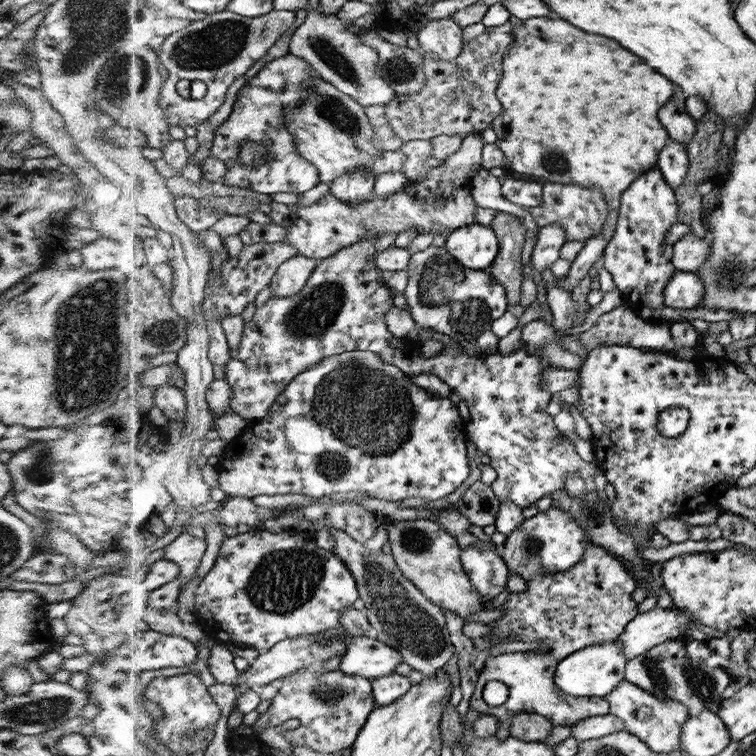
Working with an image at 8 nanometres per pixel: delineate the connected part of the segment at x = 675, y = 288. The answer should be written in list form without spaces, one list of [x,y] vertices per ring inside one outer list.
[[[676,271],[668,281],[666,288],[666,305],[670,308],[698,308],[703,301],[706,287],[703,279],[696,273]]]

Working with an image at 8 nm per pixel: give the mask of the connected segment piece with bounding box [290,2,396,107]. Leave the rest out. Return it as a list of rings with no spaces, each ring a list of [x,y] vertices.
[[[317,2],[307,13],[303,25],[294,33],[290,52],[308,60],[328,82],[351,94],[365,107],[388,104],[395,98],[396,92],[379,76],[377,70],[379,58],[376,49],[367,45],[362,36],[346,29],[346,23],[337,15],[319,13],[316,7]]]

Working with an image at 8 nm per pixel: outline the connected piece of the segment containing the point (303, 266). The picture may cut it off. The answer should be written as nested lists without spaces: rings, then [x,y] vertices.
[[[298,255],[285,262],[274,277],[271,288],[274,296],[290,298],[300,294],[319,267],[317,258]]]

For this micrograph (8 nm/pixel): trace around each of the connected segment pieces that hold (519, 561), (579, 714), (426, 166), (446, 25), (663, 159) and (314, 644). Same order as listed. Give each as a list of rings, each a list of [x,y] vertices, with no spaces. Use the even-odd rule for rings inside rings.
[[[550,507],[546,511],[538,511],[536,516],[524,519],[513,531],[506,534],[506,542],[499,549],[505,559],[510,575],[520,574],[527,582],[539,574],[564,572],[578,564],[584,557],[588,542],[583,528],[576,524],[568,511]]]
[[[510,652],[491,655],[484,662],[484,668],[476,680],[476,688],[470,698],[470,714],[491,714],[498,717],[499,729],[497,737],[500,739],[511,736],[512,717],[518,713],[534,713],[551,719],[554,726],[571,727],[585,718],[602,716],[611,712],[610,703],[605,697],[575,697],[559,690],[555,683],[555,670],[559,660],[550,653]],[[498,680],[508,687],[508,700],[500,706],[488,706],[482,698],[484,684]]]
[[[430,140],[405,141],[400,150],[406,156],[403,171],[407,180],[423,180],[431,169],[429,159],[433,157],[433,148]]]
[[[451,17],[429,20],[417,32],[421,51],[437,54],[441,61],[454,61],[463,50],[463,29]]]
[[[670,140],[659,154],[656,165],[660,166],[666,181],[670,183],[672,189],[678,188],[688,174],[687,145]]]
[[[342,625],[340,628],[325,630],[320,634],[303,634],[296,638],[283,640],[269,651],[261,652],[259,657],[252,661],[251,667],[243,671],[239,678],[240,682],[233,684],[236,694],[240,696],[249,691],[260,690],[264,686],[272,684],[274,680],[285,679],[300,669],[319,667],[329,658],[334,658],[340,653],[346,654],[353,636],[354,634],[350,634],[348,629]]]

